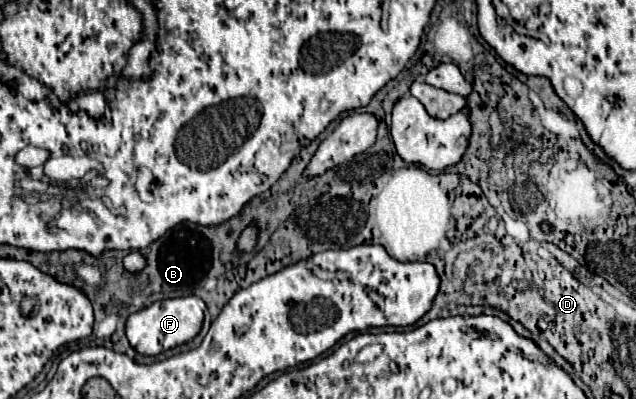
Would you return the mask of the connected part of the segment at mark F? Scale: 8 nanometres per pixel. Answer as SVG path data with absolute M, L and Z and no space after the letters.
M182 296L182 298L168 298L162 302L154 302L148 308L142 308L128 316L126 322L126 336L130 346L140 352L142 356L156 356L164 350L190 342L202 328L206 304L198 296Z

